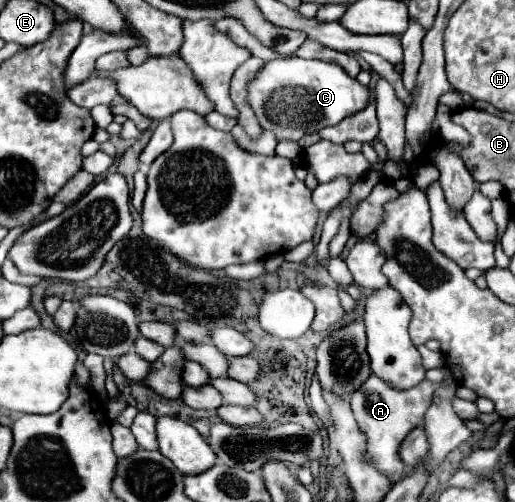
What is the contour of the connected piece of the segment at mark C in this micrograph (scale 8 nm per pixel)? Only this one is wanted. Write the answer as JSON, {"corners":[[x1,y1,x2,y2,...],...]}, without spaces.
{"corners":[[275,58,267,60,255,78,247,84,247,102,253,108,259,126,263,130,275,132,277,142,281,140,293,140,299,142,305,134,319,132,321,128,339,124,345,116,351,116,367,106,369,100,369,88,361,86,355,78,349,78,345,70,339,64,323,62,323,60,303,60,303,58]]}

